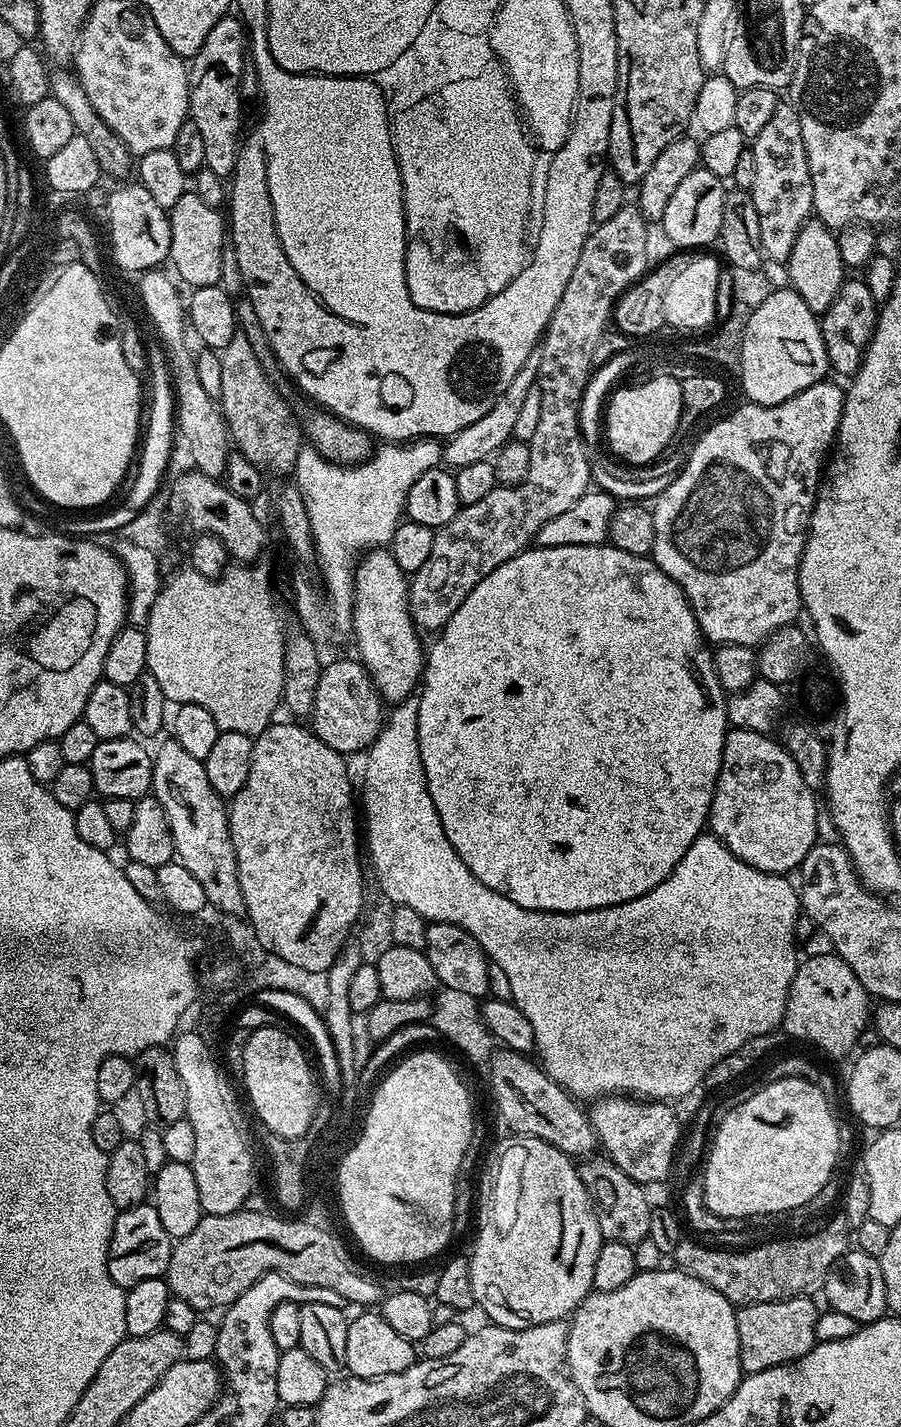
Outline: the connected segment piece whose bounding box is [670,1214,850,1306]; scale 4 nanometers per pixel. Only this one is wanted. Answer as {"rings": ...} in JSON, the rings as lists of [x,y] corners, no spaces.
{"rings":[[[837,1214],[825,1228],[812,1232],[809,1236],[800,1236],[795,1240],[788,1236],[785,1240],[768,1240],[765,1244],[756,1244],[753,1248],[740,1248],[737,1252],[731,1252],[728,1248],[707,1248],[696,1240],[681,1238],[676,1249],[670,1253],[675,1267],[681,1272],[690,1274],[706,1286],[718,1290],[734,1306],[745,1304],[761,1304],[762,1302],[774,1302],[775,1300],[789,1300],[795,1296],[812,1296],[819,1293],[827,1282],[829,1276],[833,1275],[832,1268],[845,1259],[850,1248],[850,1227],[843,1215]]]}

